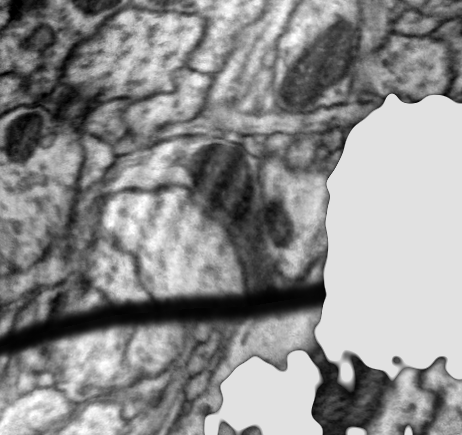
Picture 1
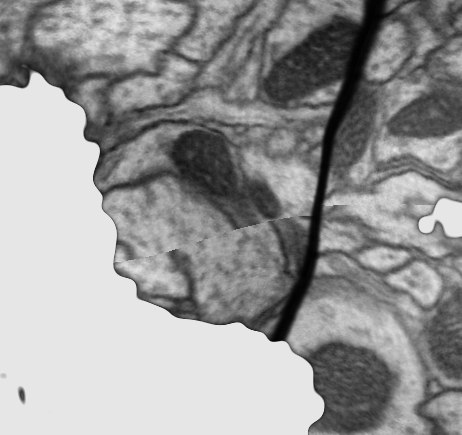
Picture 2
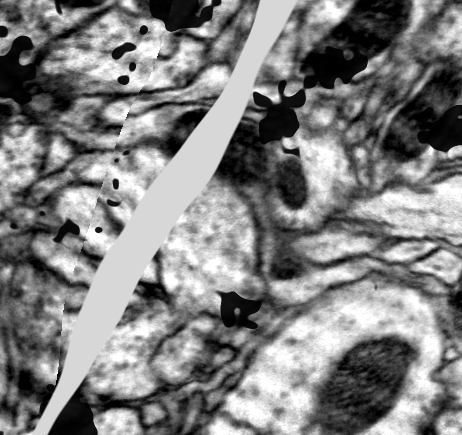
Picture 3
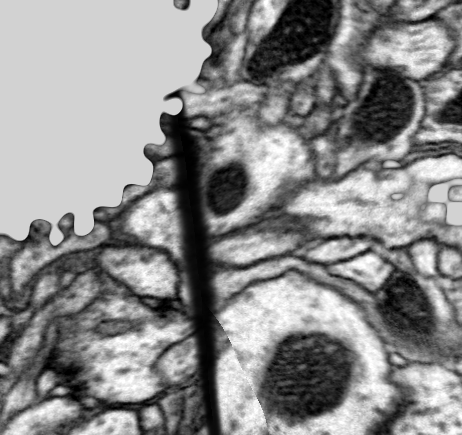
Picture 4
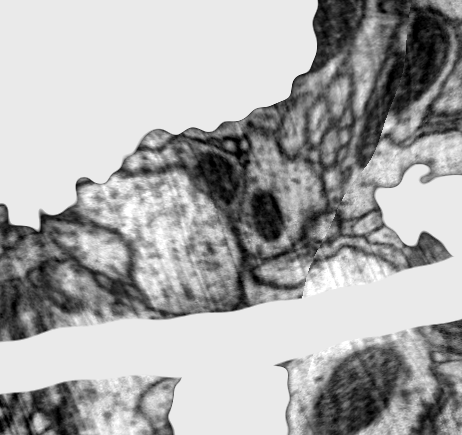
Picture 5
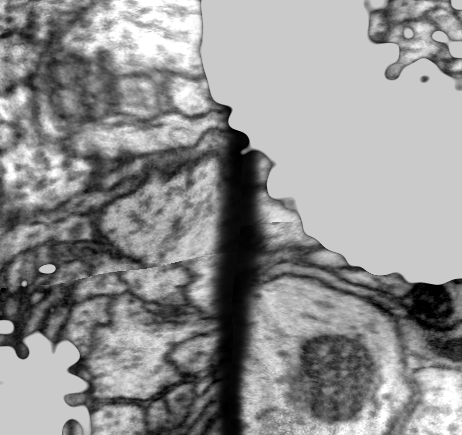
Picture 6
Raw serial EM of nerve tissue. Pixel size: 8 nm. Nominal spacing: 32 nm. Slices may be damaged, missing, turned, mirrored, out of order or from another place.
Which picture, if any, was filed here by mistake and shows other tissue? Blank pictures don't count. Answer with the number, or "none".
none

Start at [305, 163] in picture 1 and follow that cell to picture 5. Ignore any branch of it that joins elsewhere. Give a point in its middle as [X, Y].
[295, 132]

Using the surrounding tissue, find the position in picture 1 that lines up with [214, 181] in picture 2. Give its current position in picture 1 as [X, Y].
[228, 196]

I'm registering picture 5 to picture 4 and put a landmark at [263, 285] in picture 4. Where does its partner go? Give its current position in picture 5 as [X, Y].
[323, 265]

